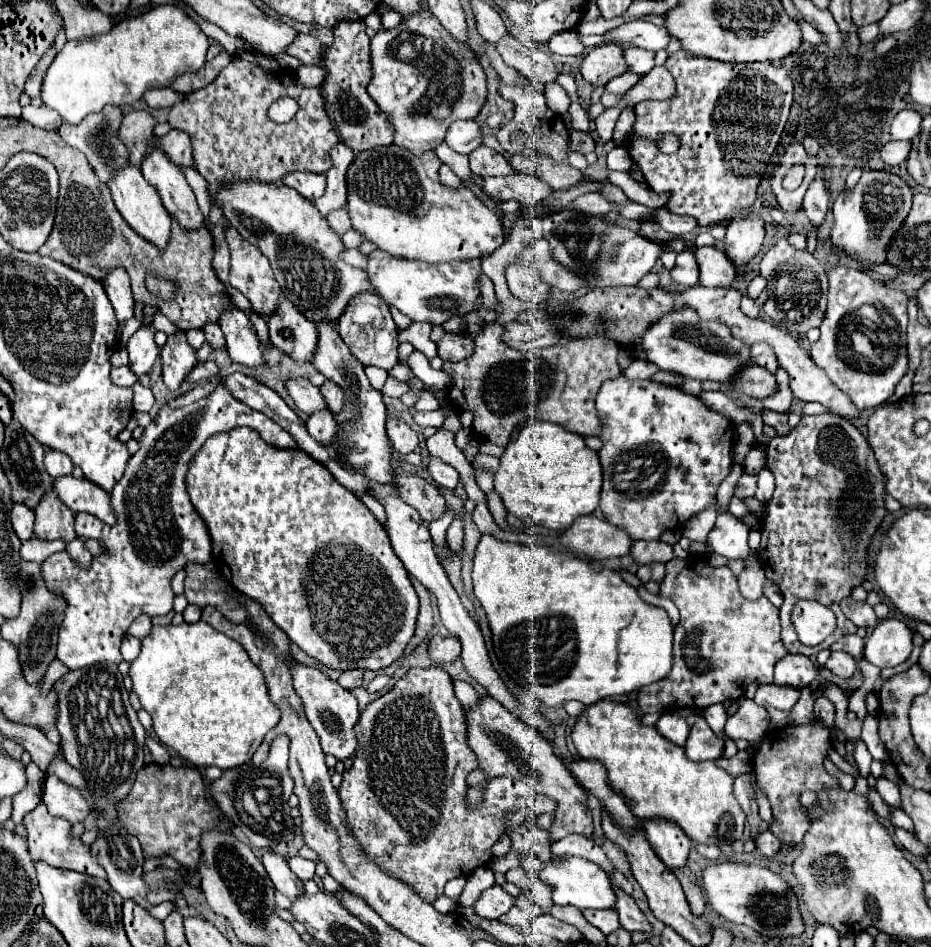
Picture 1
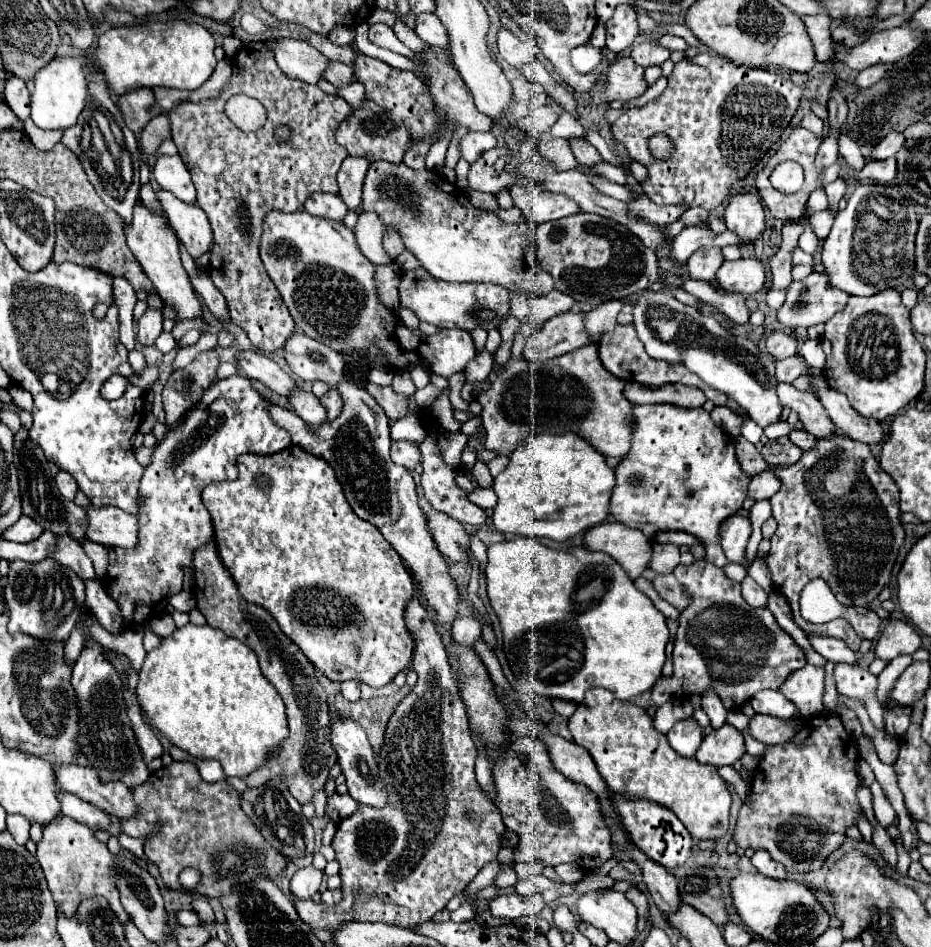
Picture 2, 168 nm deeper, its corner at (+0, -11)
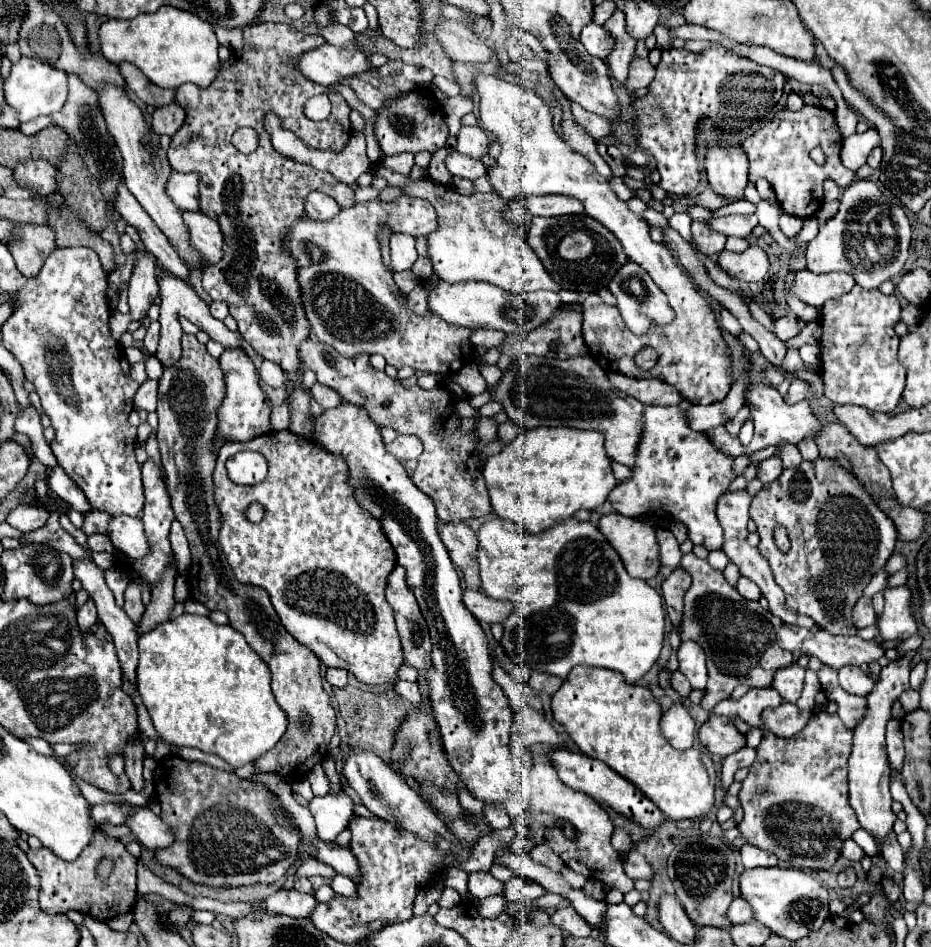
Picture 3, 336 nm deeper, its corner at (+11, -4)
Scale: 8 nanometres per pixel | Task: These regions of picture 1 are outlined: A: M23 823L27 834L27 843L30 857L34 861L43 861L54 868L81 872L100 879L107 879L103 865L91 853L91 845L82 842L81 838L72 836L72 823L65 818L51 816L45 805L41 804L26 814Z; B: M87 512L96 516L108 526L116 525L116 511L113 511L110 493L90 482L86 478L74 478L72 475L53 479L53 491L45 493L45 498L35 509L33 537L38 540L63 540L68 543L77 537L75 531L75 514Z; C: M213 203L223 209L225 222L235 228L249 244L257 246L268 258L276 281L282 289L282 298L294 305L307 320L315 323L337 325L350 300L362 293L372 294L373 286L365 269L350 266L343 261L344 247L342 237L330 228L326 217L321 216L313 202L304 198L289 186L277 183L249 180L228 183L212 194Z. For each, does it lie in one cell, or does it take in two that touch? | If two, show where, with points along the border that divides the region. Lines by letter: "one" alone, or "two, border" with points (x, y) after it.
A: one
B: two, border (54, 490), (59, 499), (74, 514)
C: one

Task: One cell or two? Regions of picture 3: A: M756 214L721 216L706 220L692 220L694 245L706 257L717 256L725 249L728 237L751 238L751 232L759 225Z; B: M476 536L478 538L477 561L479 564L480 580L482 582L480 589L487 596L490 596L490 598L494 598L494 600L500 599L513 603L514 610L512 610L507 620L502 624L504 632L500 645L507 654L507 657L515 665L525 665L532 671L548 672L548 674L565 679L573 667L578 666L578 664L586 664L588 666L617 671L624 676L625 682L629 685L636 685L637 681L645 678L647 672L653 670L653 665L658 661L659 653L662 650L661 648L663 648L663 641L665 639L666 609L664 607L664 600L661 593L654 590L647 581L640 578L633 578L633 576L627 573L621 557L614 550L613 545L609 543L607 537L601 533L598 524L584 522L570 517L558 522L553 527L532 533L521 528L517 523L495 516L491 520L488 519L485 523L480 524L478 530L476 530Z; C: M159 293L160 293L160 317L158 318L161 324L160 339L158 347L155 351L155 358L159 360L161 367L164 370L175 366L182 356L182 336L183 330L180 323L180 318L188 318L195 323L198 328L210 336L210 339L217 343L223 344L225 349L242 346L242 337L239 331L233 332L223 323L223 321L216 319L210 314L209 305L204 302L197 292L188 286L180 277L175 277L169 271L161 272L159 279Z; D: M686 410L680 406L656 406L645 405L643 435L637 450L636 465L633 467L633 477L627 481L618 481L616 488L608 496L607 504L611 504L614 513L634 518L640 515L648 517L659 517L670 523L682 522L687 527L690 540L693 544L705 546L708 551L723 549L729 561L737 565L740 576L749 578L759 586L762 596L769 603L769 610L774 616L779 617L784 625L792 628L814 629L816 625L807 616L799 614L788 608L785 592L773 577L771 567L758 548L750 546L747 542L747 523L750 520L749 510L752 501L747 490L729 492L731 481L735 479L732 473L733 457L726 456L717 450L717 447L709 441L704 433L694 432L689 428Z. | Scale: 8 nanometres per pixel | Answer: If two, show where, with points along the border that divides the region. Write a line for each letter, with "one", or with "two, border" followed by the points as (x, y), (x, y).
A: two, border (708, 221), (707, 224), (711, 228), (723, 233), (727, 237)
B: one
C: one
D: two, border (727, 491), (717, 499), (715, 504), (715, 515), (723, 531), (723, 548)

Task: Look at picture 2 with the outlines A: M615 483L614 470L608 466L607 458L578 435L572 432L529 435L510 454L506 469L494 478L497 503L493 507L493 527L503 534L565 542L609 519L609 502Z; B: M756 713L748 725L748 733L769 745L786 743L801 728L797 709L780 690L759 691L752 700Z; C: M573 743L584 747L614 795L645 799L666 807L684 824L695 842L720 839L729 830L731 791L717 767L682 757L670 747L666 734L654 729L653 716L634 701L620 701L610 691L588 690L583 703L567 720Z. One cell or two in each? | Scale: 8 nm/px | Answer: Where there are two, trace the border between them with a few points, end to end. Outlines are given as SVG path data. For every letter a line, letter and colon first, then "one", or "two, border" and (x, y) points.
A: one
B: two, border (756, 714), (776, 716), (784, 720), (797, 717)
C: one

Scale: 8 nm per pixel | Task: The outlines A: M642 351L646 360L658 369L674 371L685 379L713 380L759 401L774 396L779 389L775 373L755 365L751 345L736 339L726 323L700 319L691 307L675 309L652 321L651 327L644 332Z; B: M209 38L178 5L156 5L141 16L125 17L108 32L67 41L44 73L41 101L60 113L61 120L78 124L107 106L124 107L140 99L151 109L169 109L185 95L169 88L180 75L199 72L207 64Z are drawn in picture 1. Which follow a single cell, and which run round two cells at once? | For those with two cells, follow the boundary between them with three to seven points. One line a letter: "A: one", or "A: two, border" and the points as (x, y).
A: two, border (754, 365), (747, 366), (728, 386)
B: two, border (168, 87), (152, 87), (142, 95), (142, 98)

